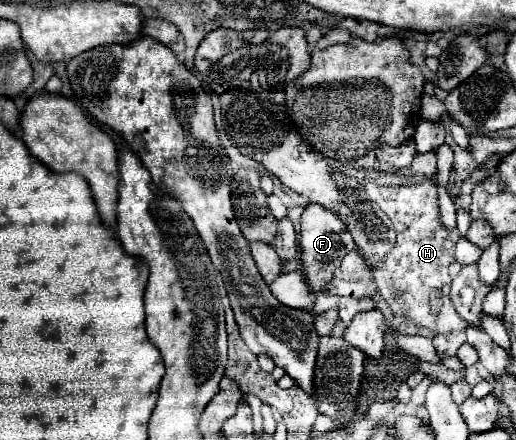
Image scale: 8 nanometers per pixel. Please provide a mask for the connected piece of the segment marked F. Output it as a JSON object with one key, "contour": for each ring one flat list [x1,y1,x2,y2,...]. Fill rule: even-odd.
{"contour":[[310,203,300,219,300,267,302,267,302,275,306,275,306,283,310,283,310,291,320,293,324,289,326,283,330,283,332,273,340,267,342,259,346,253,350,253,352,249,356,249,352,235,344,233,346,225,332,213,326,211,320,205]]}

